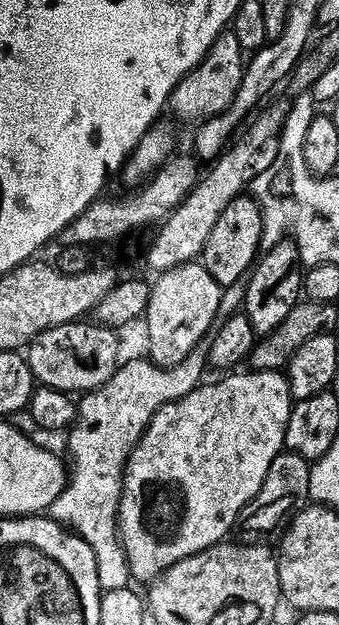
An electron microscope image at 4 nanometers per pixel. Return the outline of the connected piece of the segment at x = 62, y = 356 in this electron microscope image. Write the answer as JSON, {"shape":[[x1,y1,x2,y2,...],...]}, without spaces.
{"shape":[[97,323,85,324,60,325,40,333,31,342,27,349,27,360,34,382,46,389,57,389,60,393,84,395,102,389,117,374,122,360,118,334]]}

